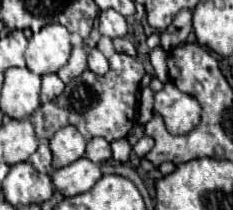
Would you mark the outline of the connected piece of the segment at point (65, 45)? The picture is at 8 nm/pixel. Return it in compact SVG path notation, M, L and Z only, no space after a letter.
M51 23L45 25L39 33L29 39L29 47L25 53L27 69L37 75L57 73L71 55L71 33L65 25Z

